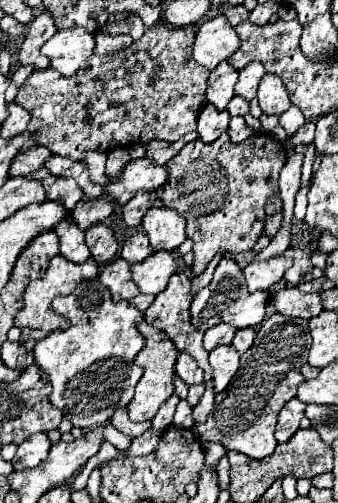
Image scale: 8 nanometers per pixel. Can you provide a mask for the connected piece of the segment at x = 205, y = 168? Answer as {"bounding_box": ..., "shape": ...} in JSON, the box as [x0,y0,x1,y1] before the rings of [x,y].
{"bounding_box":[160,131,286,277],"shape":[[[258,131],[242,143],[232,143],[226,133],[222,133],[214,143],[202,143],[200,139],[196,139],[186,143],[182,151],[166,163],[166,171],[170,173],[170,177],[166,179],[160,197],[166,207],[176,209],[186,219],[186,235],[194,241],[194,277],[204,273],[206,265],[214,259],[216,253],[228,251],[230,255],[238,255],[242,251],[250,251],[256,245],[256,241],[264,233],[266,203],[278,191],[278,173],[284,167],[284,163],[286,151],[282,141],[278,141],[272,133],[266,131]]]}

